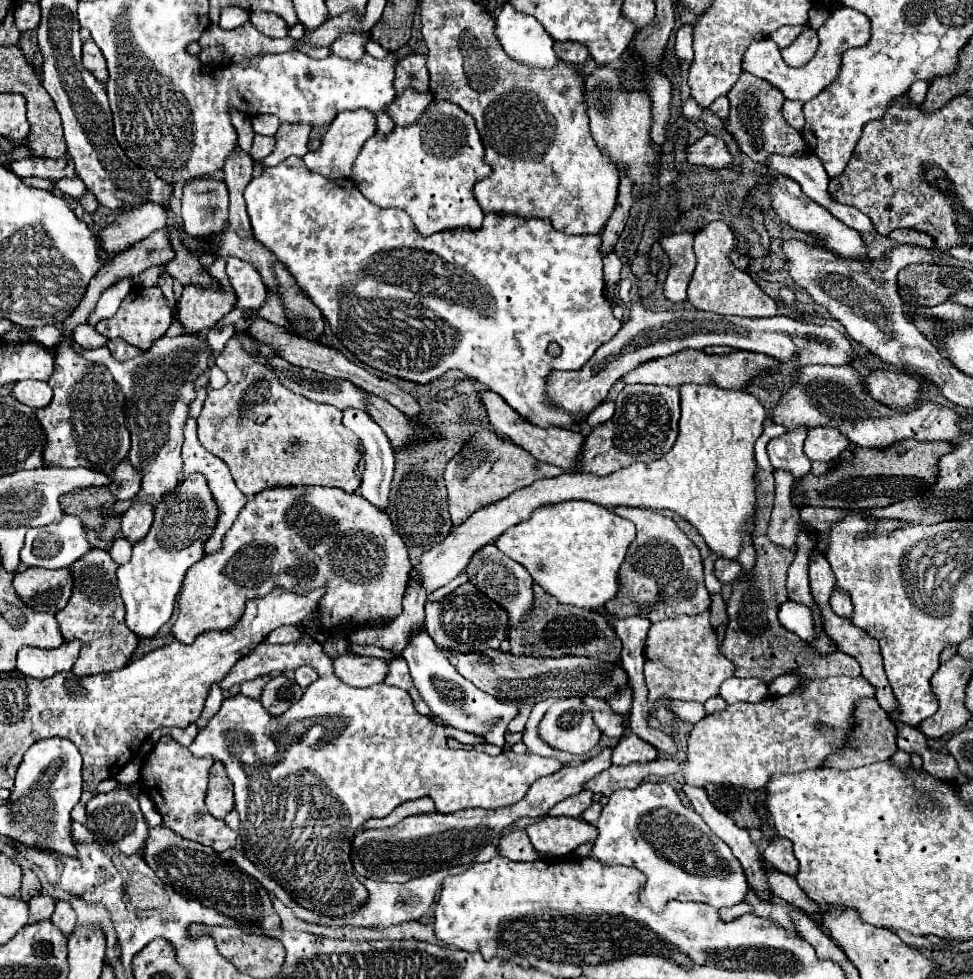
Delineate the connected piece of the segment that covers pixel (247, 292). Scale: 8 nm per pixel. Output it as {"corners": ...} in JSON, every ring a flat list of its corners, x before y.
{"corners":[[226,258,226,274,236,290,238,302,230,314,226,314,220,324,236,324,242,322,242,312,250,308,258,308,262,300,266,300,266,286,258,276,256,268,240,258]]}

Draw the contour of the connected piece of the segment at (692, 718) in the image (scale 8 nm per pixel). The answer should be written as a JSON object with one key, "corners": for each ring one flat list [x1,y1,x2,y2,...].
{"corners":[[659,699,659,703,668,707,672,714,676,714,676,718,680,718,682,722,690,722,696,724,700,718,706,716,706,710,702,704,698,702,678,702,678,700]]}

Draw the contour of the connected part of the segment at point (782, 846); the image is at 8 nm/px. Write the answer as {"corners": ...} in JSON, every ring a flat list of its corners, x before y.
{"corners":[[776,838,770,842,770,846,764,850,762,858,770,864,774,864,774,868,778,872,796,876,798,874,798,862,792,854,792,844,786,838]]}

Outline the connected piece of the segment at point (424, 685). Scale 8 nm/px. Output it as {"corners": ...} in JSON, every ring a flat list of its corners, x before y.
{"corners":[[418,628,412,632,410,644,402,650,402,658,408,662,414,684,416,684,420,696,432,708,436,722,484,736,488,744,494,744,498,748,506,746,506,740,504,740,506,726,512,718,518,716,518,712,520,712,518,706,502,704,494,696,478,690,470,680,460,676,458,670,446,660,444,652,434,644,434,640,430,640,430,636,424,628]]}

